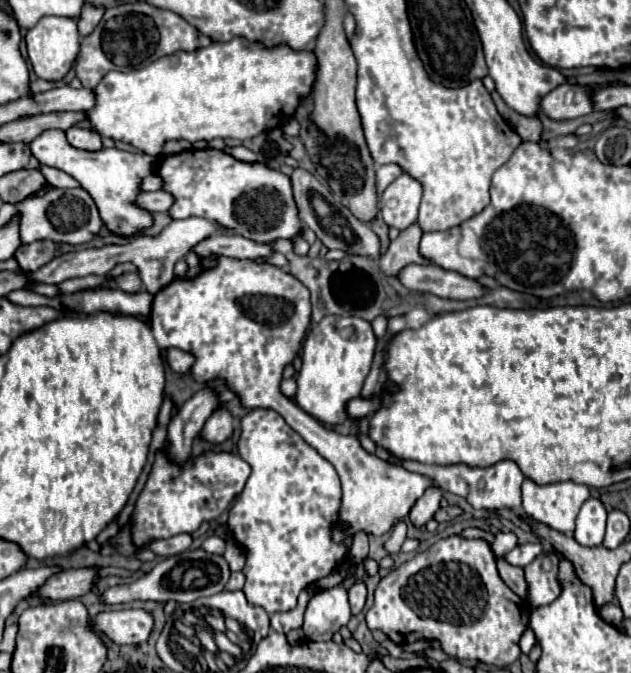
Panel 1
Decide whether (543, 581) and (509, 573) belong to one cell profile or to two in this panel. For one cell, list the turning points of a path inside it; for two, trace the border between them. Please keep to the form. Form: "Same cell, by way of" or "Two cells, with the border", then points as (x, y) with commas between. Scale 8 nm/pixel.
Two cells, with the border (524, 568), (525, 578), (529, 583), (528, 601)

